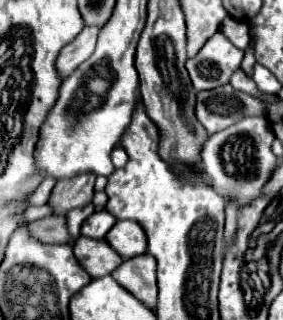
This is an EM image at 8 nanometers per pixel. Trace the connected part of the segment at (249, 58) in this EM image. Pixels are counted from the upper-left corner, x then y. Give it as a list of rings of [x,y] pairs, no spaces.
[[[250,37],[249,49],[245,51],[244,58],[241,63],[241,69],[245,69],[245,75],[249,75],[249,77],[251,77],[251,73],[253,73],[253,67],[255,63],[256,63],[256,58],[253,47],[253,37]]]

